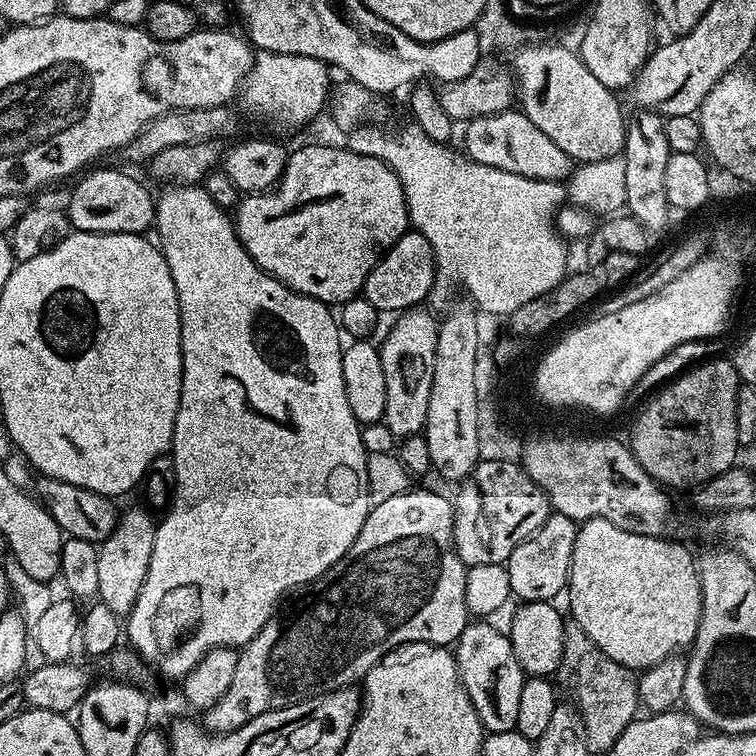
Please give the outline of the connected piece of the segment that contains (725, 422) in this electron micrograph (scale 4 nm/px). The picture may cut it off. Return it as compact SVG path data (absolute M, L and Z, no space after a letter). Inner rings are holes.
M724 358L714 361L713 364L708 363L701 363L685 371L667 386L661 387L643 405L645 408L641 410L640 417L632 424L630 447L636 461L647 470L653 480L669 489L691 489L693 486L705 484L737 463L736 395L741 385L740 375L736 373L736 367L732 365L731 359Z

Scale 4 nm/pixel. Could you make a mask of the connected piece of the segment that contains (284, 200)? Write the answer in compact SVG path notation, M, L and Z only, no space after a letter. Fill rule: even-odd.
M304 144L301 148L296 149L293 147L288 154L286 170L280 176L280 181L276 183L276 187L269 188L267 192L245 195L234 209L234 223L237 238L250 254L250 258L254 258L258 267L266 270L274 278L278 278L287 288L293 288L296 292L306 294L315 300L321 300L322 303L329 306L339 306L347 300L357 299L361 295L370 270L374 270L377 262L388 253L388 248L394 246L394 242L398 242L398 238L402 238L402 234L409 231L410 228L404 191L394 174L394 170L390 170L388 164L384 164L373 156L363 156L357 152L352 152L347 146L331 148L328 144Z

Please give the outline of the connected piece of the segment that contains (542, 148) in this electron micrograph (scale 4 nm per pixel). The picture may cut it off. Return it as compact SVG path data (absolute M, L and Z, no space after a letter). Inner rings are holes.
M522 110L499 112L493 116L483 116L467 121L464 128L464 148L462 152L467 159L478 162L482 166L490 166L498 170L510 170L510 174L522 174L522 178L538 178L539 180L567 181L574 162L559 148Z

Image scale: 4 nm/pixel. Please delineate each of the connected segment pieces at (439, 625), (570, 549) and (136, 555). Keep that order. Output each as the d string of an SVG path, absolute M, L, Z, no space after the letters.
M424 486L415 488L413 487L411 490L395 494L386 501L373 503L368 509L366 522L362 522L362 530L358 530L358 538L354 538L354 546L350 546L350 550L346 550L344 557L333 568L326 570L326 574L319 576L314 582L315 586L301 591L297 595L301 595L297 600L289 599L287 601L287 603L289 602L288 609L285 610L284 616L283 612L282 614L273 616L270 622L266 622L266 626L262 626L262 630L258 630L258 634L249 644L245 644L243 648L239 649L238 666L234 670L234 679L230 681L230 687L226 690L226 694L222 694L222 698L218 698L218 702L214 702L214 706L210 706L203 713L204 720L202 719L202 724L207 731L213 734L233 732L242 726L246 726L246 722L250 722L270 710L285 708L291 704L309 700L311 696L317 696L323 692L333 692L339 688L355 685L357 682L363 681L367 672L387 652L394 651L399 644L422 642L423 644L438 644L441 646L455 645L457 638L462 634L462 630L470 623L470 613L466 606L468 568L458 558L452 542L454 504L447 495L430 492Z
M549 511L546 522L530 534L510 554L506 562L510 574L510 590L512 596L520 602L530 600L555 601L556 595L563 593L568 587L568 575L574 558L574 542L576 541L577 521L571 520L566 514Z
M128 508L119 513L116 529L101 540L98 545L98 590L96 596L99 603L110 606L114 614L127 618L130 610L134 610L138 592L145 581L146 570L150 562L150 553L154 548L156 533L155 519L145 509Z

